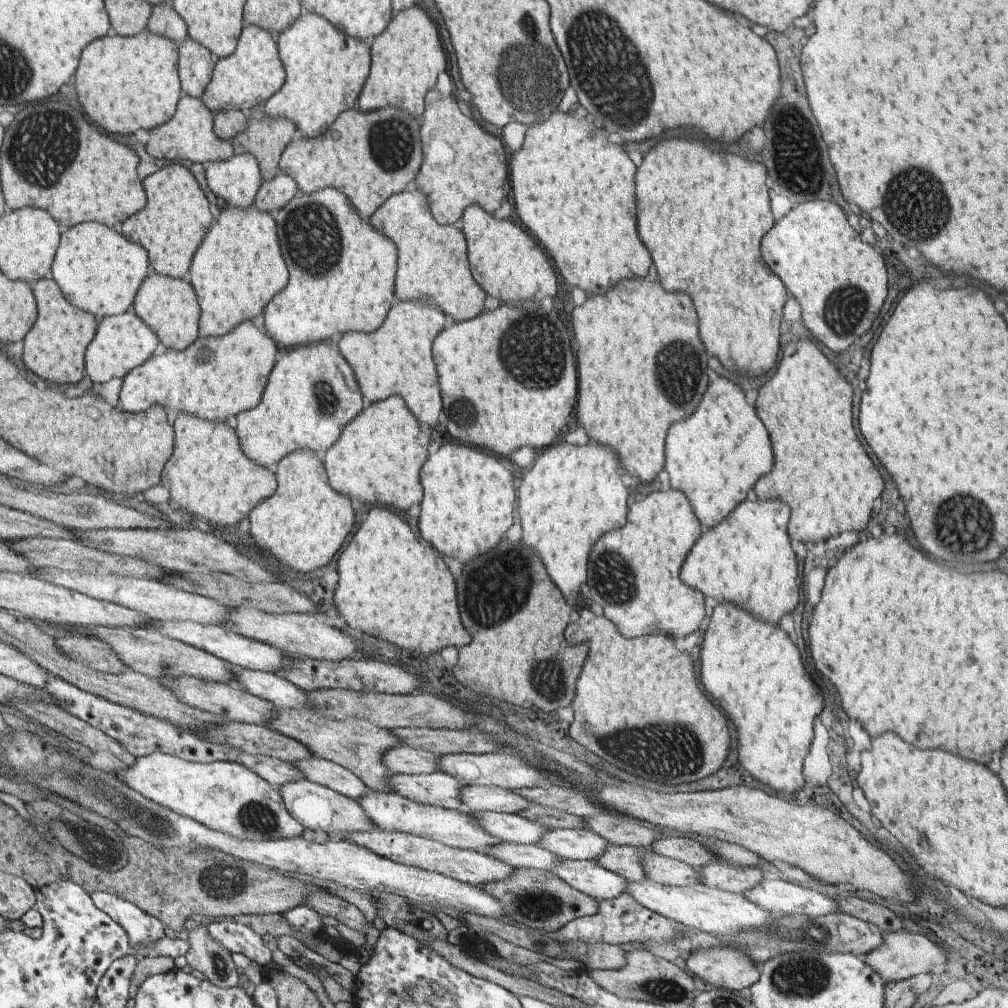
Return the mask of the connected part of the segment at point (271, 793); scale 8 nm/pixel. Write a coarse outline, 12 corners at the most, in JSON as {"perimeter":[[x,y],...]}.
{"perimeter":[[156,751],[116,777],[239,839],[305,829],[240,763]]}

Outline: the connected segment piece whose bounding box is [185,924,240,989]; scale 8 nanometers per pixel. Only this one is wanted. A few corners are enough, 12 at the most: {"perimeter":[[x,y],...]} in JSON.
{"perimeter":[[206,926],[190,931],[187,964],[218,987],[237,986],[231,952]]}

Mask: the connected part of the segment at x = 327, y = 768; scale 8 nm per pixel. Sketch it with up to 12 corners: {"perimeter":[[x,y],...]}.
{"perimeter":[[310,755],[294,765],[306,779],[351,799],[368,790],[353,772]]}

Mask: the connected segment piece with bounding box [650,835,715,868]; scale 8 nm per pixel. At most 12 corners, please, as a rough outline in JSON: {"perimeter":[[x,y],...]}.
{"perimeter":[[660,835],[650,850],[695,868],[715,856],[684,836]]}

